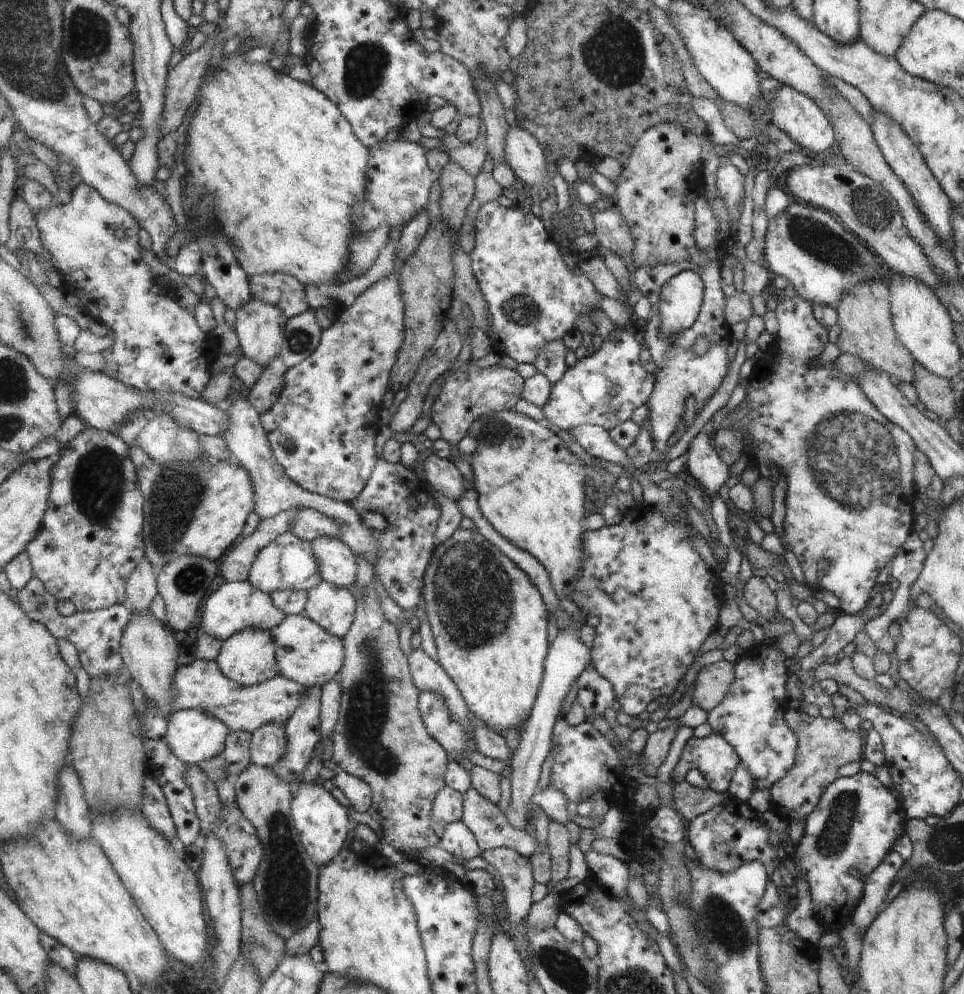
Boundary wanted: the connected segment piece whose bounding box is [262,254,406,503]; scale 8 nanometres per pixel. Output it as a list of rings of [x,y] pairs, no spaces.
[[[397,257],[392,270],[373,283],[361,296],[335,319],[322,333],[317,351],[300,366],[284,375],[285,390],[271,412],[265,412],[263,422],[277,462],[296,484],[311,493],[350,503],[364,492],[380,458],[375,450],[375,438],[382,428],[379,415],[388,403],[392,371],[396,367],[405,341],[406,305],[400,277],[406,262]]]

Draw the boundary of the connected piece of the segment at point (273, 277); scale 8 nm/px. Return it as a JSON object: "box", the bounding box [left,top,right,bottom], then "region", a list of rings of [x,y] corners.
{"box":[250,273,311,319],"region":[[[268,273],[250,278],[252,298],[279,306],[288,319],[311,310],[305,285],[286,273]]]}

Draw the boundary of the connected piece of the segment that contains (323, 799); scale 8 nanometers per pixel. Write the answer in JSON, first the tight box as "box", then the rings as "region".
{"box":[292,781,353,868],"region":[[[301,781],[292,799],[292,816],[305,851],[318,868],[333,863],[349,842],[353,822],[346,808],[335,800],[329,787],[323,788],[321,781],[313,783]]]}

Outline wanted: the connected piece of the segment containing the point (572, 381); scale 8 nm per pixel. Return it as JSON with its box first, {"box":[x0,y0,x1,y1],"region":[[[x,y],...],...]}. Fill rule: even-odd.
{"box":[543,328,656,432],"region":[[[617,328],[618,334],[612,341],[605,341],[591,356],[587,356],[568,368],[567,373],[553,386],[553,393],[550,404],[543,409],[546,418],[554,426],[563,431],[569,430],[571,426],[589,424],[603,427],[610,432],[619,424],[633,418],[633,412],[639,406],[648,406],[651,400],[654,387],[656,386],[655,374],[647,372],[641,366],[641,343],[629,330]]]}

